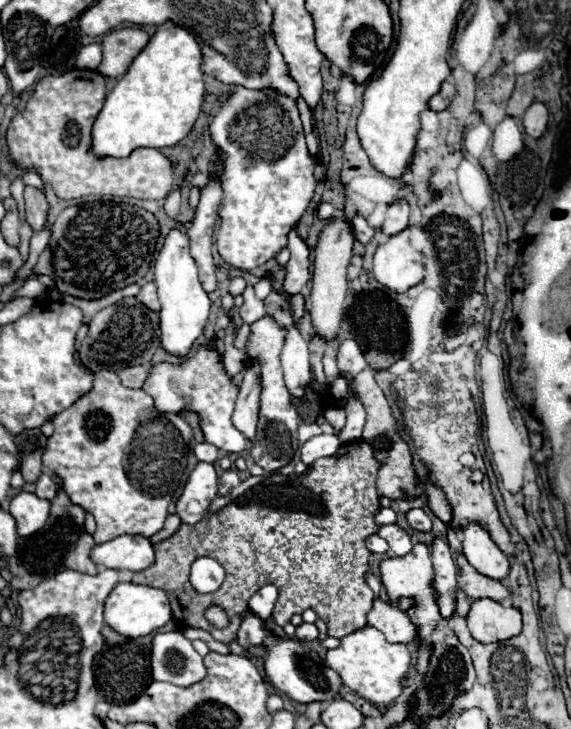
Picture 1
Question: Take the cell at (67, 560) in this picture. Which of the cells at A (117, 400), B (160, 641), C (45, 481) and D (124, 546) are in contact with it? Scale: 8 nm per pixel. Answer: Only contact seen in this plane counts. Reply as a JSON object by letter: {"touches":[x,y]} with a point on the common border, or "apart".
{"A":{"touches":[72,501]},"B":"apart","C":{"touches":[55,495]},"D":{"touches":[91,559]}}

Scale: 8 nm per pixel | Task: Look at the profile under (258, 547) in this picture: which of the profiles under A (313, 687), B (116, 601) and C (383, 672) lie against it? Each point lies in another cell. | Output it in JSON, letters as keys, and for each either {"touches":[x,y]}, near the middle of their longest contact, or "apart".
{"A":{"touches":[240,624]},"B":{"touches":[155,587]},"C":{"touches":[353,631]}}

